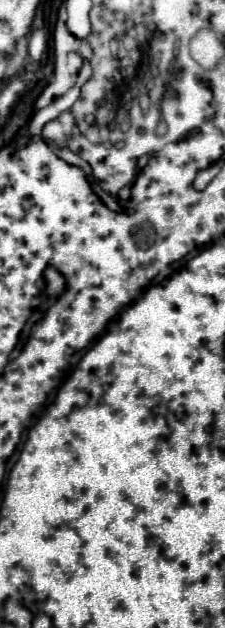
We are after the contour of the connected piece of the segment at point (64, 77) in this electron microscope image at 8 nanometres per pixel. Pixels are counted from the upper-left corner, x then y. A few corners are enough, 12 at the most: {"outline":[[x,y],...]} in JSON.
{"outline":[[71,36],[71,50],[55,52],[53,80],[35,108],[63,96],[77,80],[81,40]]}

